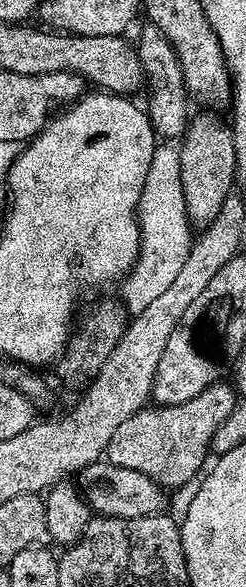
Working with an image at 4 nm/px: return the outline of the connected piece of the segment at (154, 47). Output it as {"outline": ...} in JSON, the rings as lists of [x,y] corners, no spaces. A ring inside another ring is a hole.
{"outline":[[[149,21],[143,22],[142,32],[136,40],[137,53],[139,55],[140,65],[142,66],[142,77],[144,87],[150,90],[150,96],[144,102],[144,110],[150,116],[150,124],[163,140],[178,141],[186,134],[186,125],[188,114],[186,115],[186,103],[188,96],[186,86],[183,83],[182,70],[179,67],[179,61],[168,37],[160,33],[156,24]]]}

